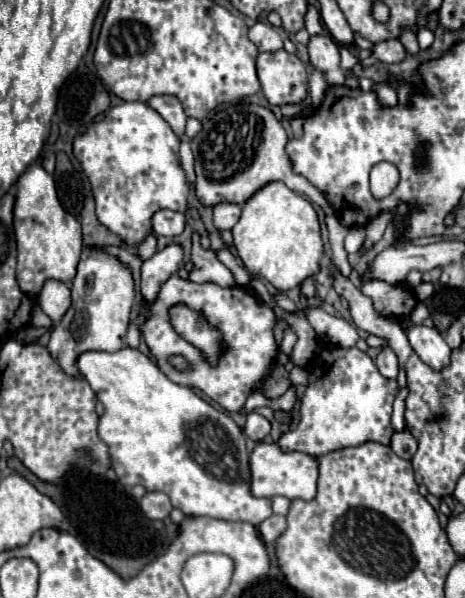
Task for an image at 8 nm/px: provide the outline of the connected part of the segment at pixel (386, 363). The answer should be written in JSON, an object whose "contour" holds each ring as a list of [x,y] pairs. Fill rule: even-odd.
{"contour":[[[384,347],[382,353],[376,357],[376,367],[384,377],[396,379],[396,375],[398,375],[398,357],[396,357],[396,353],[390,347]]]}

